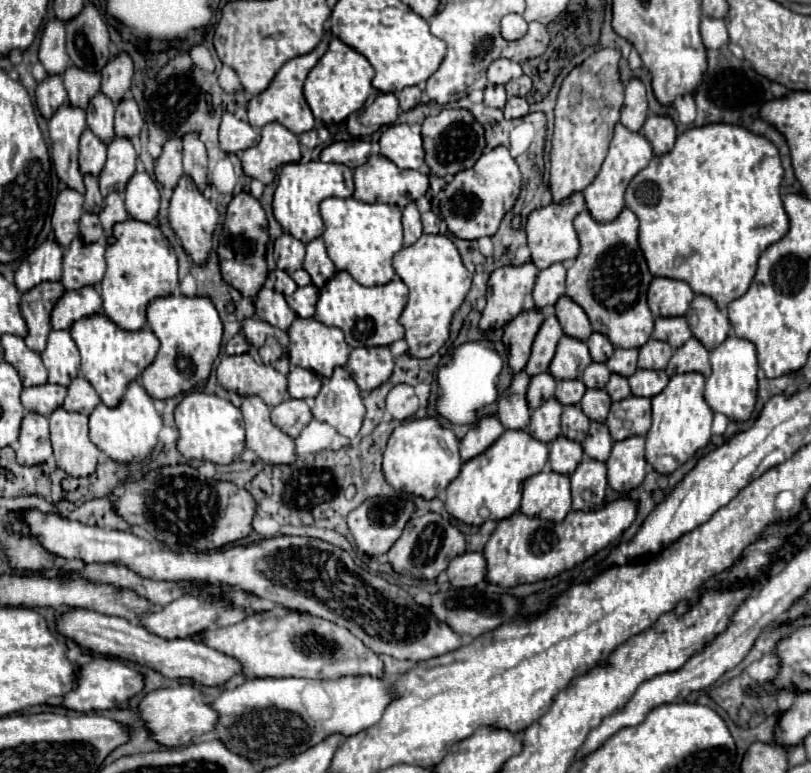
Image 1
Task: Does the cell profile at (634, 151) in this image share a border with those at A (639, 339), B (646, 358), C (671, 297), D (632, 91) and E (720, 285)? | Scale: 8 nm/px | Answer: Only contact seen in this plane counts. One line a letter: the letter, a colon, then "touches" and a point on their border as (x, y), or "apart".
A: touches (603, 221)
B: apart
C: apart
D: touches (628, 128)
E: touches (632, 178)

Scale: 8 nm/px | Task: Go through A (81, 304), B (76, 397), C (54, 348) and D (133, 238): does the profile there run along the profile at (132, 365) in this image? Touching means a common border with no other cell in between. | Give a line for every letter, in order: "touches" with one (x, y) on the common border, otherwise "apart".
A: touches (84, 317)
B: touches (92, 387)
C: touches (78, 350)
D: touches (121, 327)

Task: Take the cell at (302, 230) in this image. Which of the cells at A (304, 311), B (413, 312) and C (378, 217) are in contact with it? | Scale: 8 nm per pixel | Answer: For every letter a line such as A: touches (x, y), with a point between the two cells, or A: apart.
A: apart
B: apart
C: touches (320, 212)

